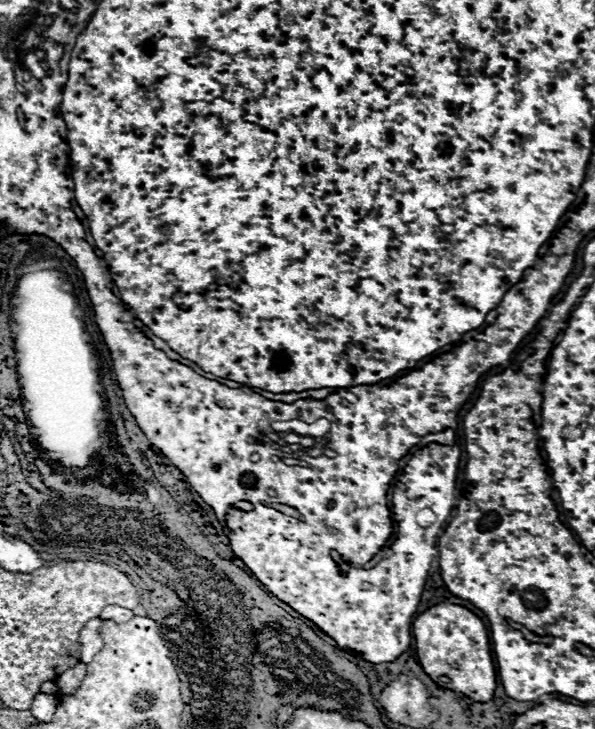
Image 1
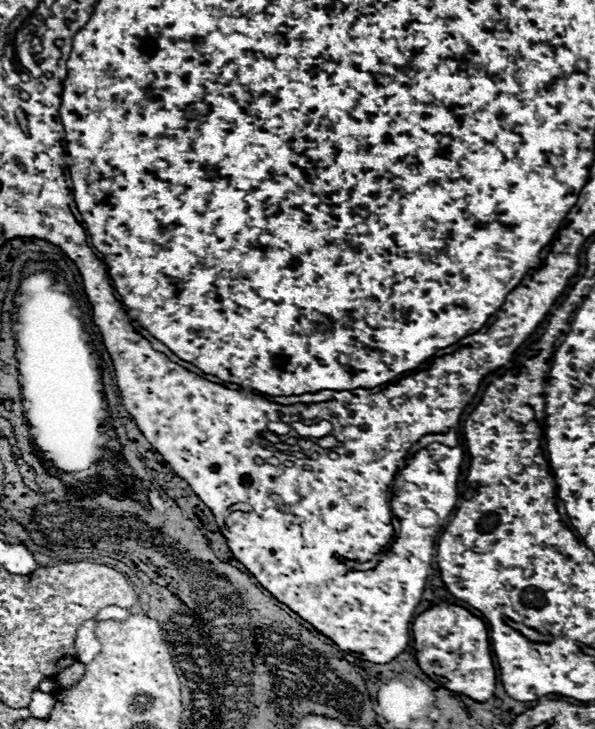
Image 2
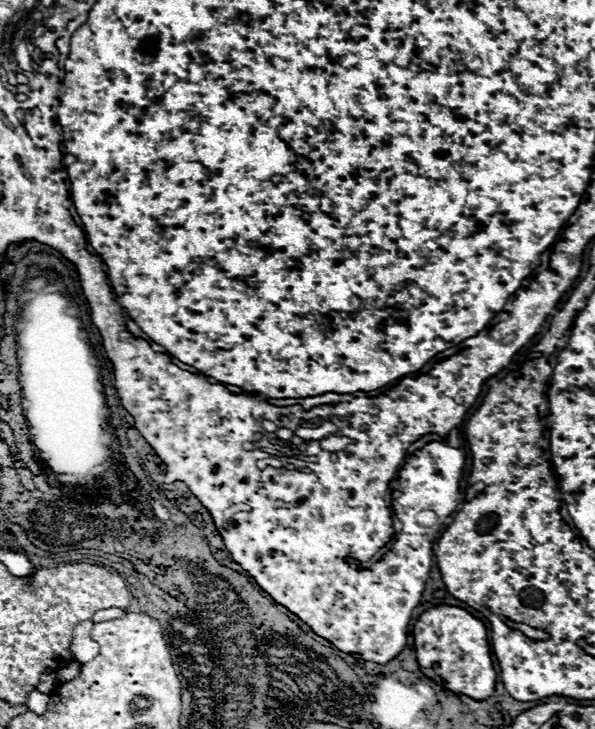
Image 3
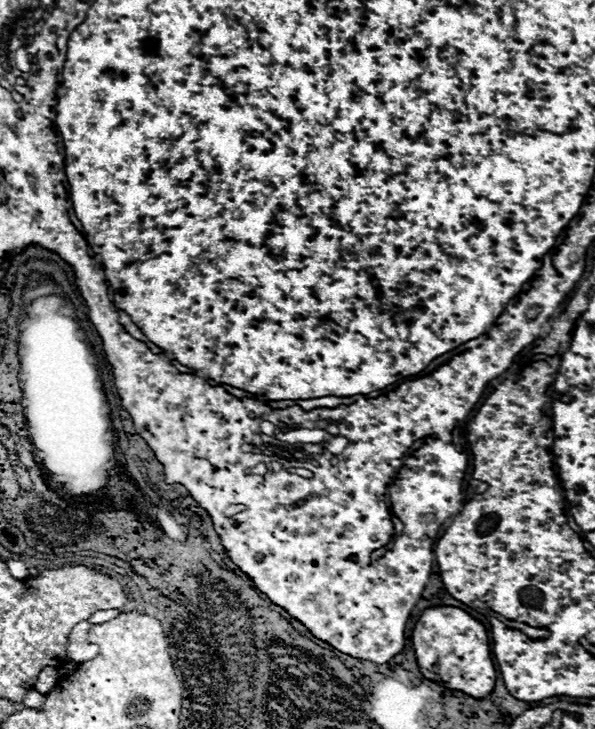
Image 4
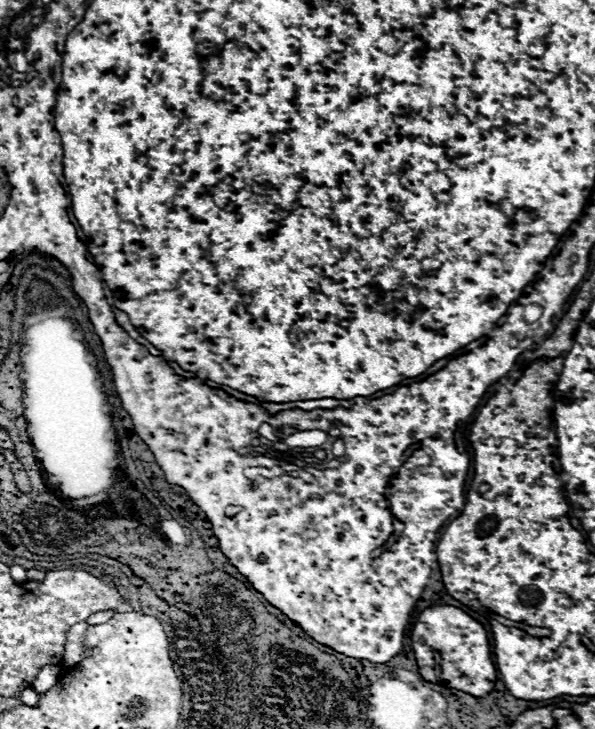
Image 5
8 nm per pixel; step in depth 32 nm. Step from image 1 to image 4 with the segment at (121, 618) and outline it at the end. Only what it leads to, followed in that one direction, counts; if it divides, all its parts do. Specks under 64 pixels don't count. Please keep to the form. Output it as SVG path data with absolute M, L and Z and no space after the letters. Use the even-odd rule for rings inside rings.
M117 609L100 610L98 612L95 612L88 619L88 621L91 624L101 624L101 623L107 622L108 620L111 620L111 619L115 618L120 613L121 612Z

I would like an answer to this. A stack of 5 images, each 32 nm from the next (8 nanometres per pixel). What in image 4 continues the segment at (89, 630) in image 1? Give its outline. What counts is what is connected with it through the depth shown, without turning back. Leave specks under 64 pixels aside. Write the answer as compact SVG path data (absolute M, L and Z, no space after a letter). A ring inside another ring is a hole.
M84 620L72 628L72 634L68 640L68 662L80 664L80 662L86 662L98 654L96 644L88 642L90 628L92 628L92 624L88 620Z

